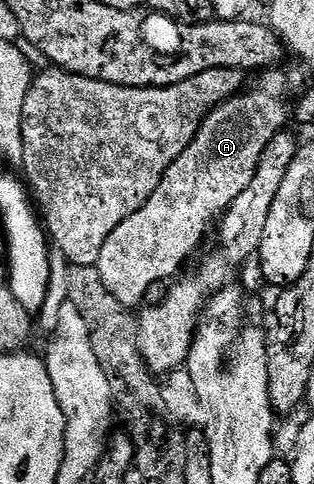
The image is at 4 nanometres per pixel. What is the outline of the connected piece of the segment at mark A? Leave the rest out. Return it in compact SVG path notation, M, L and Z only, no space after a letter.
M266 71L261 74L262 82L258 89L247 88L234 97L229 97L223 105L216 106L209 113L192 143L168 167L168 171L160 179L160 187L152 191L148 203L136 211L136 215L128 215L112 235L108 235L108 243L104 243L104 251L100 251L100 259L96 268L100 271L100 279L104 279L104 287L120 299L127 307L141 306L148 287L153 282L170 281L183 272L182 264L189 259L194 248L202 241L206 227L229 209L231 203L252 183L252 175L256 175L256 167L260 167L260 155L264 155L264 147L272 143L277 133L287 128L286 120L291 120L292 109L286 106L286 96L290 93L290 81L282 71Z

